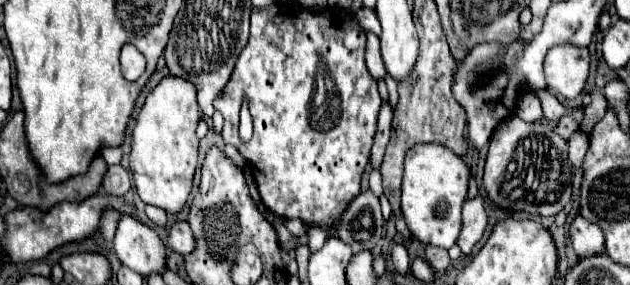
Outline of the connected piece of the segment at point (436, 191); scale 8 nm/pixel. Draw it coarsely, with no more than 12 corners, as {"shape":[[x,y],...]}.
{"shape":[[442,144],[406,152],[402,218],[450,248],[470,168]]}

